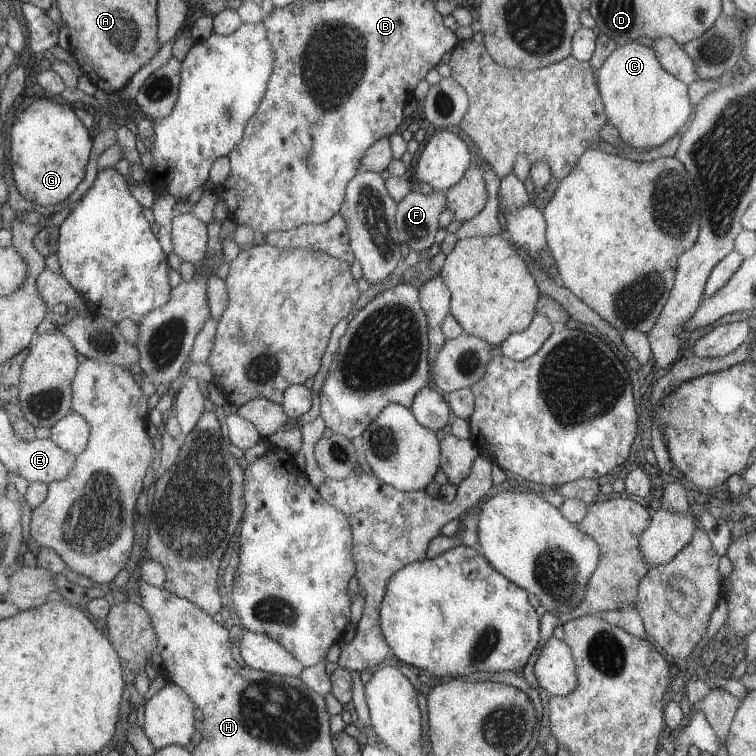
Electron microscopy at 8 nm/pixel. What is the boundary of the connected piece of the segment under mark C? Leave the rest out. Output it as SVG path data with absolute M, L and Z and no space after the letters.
M639 41L625 43L615 48L596 72L607 123L617 129L627 146L651 150L681 133L691 114L687 86L672 73L667 74L651 46L639 46Z

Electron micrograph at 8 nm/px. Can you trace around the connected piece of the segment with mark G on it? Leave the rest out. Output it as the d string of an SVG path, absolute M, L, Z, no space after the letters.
M47 97L29 104L10 128L10 142L15 174L11 178L23 199L40 206L56 205L81 182L91 150L91 138L69 106L51 104Z

